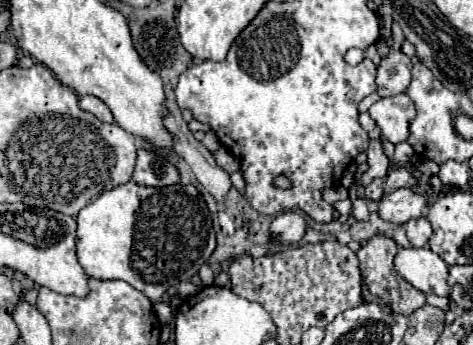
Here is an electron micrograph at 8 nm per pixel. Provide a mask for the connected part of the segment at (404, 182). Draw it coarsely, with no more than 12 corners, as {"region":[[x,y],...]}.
{"region":[[404,167],[390,169],[384,193],[416,185]]}

